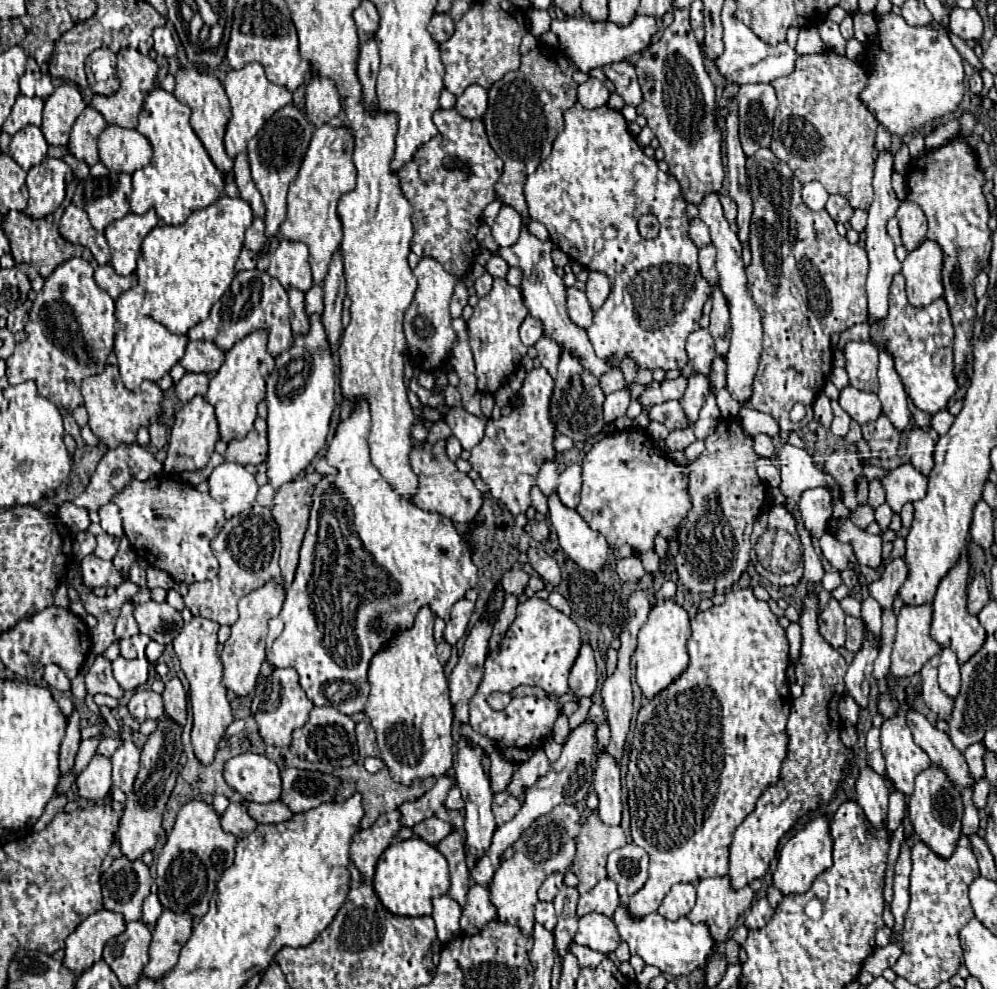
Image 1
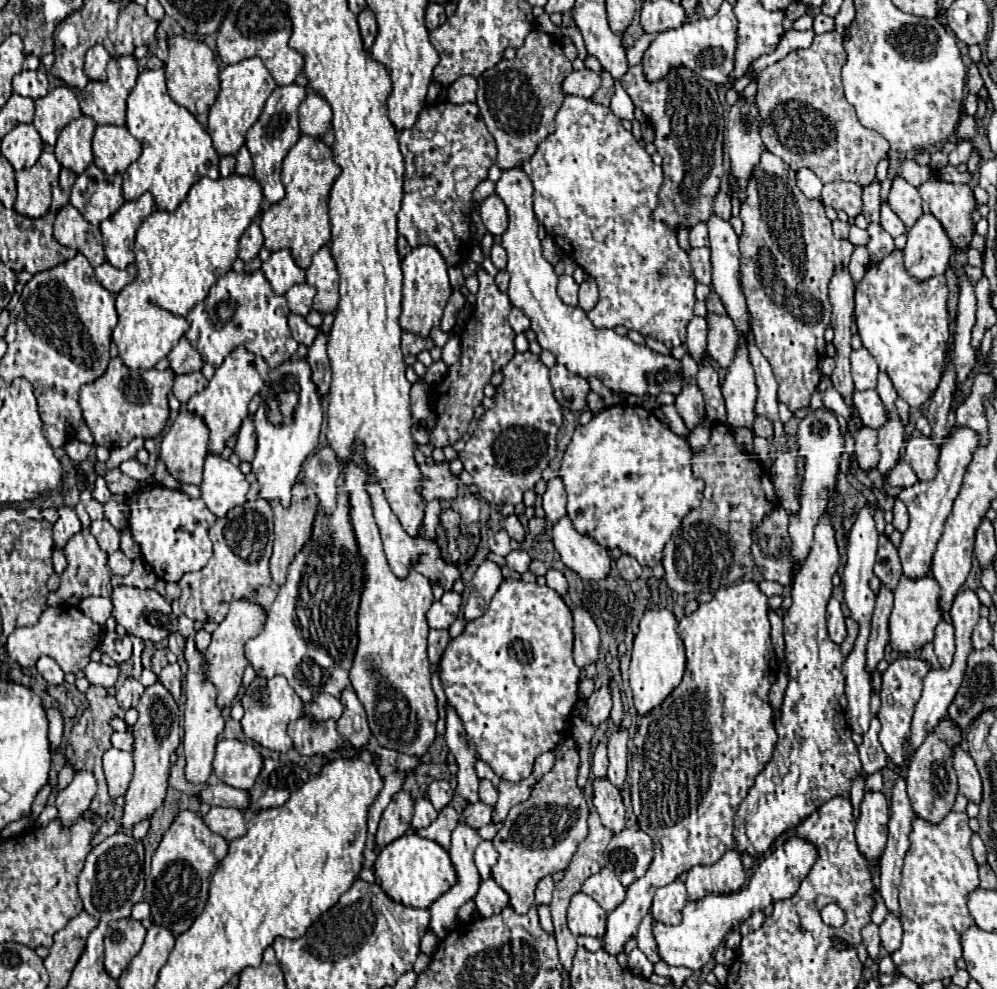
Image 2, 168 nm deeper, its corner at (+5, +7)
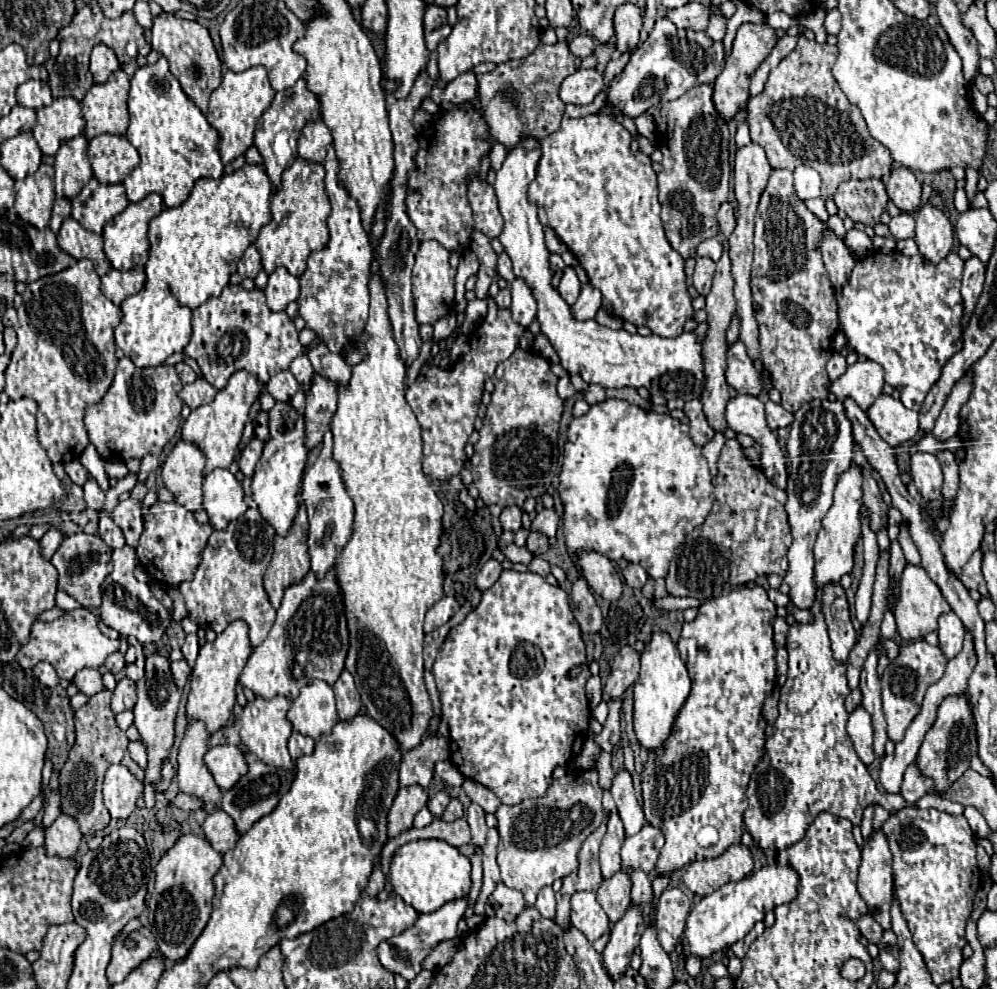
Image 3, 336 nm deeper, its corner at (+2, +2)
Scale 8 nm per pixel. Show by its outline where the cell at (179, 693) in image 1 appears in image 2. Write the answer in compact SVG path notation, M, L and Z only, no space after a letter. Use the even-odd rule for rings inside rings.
M167 664L161 674L159 674L159 682L169 690L169 694L179 700L179 694L181 694L181 670L179 670L179 664Z

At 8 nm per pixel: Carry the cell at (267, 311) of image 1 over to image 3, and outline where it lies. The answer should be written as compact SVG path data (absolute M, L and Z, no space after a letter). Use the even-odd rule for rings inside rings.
M226 285L218 297L210 297L194 309L192 339L184 347L184 355L198 363L202 377L210 385L224 389L230 375L240 369L248 371L266 385L270 377L288 369L294 357L304 355L304 347L298 341L298 331L292 319L284 311L272 313L266 307L262 291L246 291L242 285Z

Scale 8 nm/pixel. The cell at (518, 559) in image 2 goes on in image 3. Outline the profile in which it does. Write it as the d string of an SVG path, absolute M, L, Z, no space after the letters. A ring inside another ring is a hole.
M510 543L510 545L502 547L502 553L504 553L506 559L510 559L512 563L524 563L524 565L528 565L528 561L532 559L532 555L530 555L524 547L518 547L516 543Z

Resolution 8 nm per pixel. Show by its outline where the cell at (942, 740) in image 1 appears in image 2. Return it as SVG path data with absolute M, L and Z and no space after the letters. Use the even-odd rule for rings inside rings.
M953 746L953 768L959 778L959 794L967 796L971 802L981 802L981 778L975 768L973 758L969 752L961 750L961 746Z

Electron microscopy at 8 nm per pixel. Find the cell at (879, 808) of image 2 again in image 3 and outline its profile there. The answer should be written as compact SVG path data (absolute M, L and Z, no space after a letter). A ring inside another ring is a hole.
M878 831L878 835L872 833L872 837L864 843L858 893L864 899L868 913L882 925L882 929L892 929L892 855L882 831Z

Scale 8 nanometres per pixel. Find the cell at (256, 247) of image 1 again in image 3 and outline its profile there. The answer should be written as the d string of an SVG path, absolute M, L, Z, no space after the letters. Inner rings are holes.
M250 245L250 247L244 251L244 255L240 257L240 261L238 261L238 273L240 273L242 279L244 279L244 277L256 279L256 275L260 273L260 269L262 269L260 255L258 255L256 247Z

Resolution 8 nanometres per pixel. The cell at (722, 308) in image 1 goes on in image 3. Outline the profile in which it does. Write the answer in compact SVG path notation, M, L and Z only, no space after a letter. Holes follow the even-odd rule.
M734 343L728 349L728 369L726 369L726 381L730 387L734 387L738 393L754 395L758 397L764 391L762 379L752 363L752 359L746 353L744 343Z

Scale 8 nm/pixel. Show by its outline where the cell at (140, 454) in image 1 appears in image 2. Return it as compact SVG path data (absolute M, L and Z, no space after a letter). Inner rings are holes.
M135 458L129 460L129 462L123 462L123 464L121 464L121 470L127 472L129 476L133 476L133 478L139 482L144 482L150 477L146 465L140 464Z

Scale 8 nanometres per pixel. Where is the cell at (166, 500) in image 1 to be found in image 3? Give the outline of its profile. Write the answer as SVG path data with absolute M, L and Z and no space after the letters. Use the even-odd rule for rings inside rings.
M156 503L144 515L144 533L140 537L140 545L136 547L136 555L146 573L166 587L178 587L182 581L190 581L198 567L198 559L202 555L202 547L206 539L212 535L212 525L198 525L196 517L186 511L182 505Z

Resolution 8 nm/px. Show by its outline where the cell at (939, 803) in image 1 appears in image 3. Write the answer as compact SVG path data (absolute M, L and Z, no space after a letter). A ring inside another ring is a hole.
M964 693L950 695L938 707L938 717L932 729L926 733L926 739L920 747L916 763L924 775L934 779L936 793L942 793L946 791L946 787L950 787L950 783L954 783L970 767L970 759L976 753L978 753L978 735L976 735L976 723L972 717L972 705Z

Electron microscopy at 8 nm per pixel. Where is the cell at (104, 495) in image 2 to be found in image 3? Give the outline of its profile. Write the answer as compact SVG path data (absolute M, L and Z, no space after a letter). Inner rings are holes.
M88 445L88 449L82 453L82 457L80 457L80 463L88 469L88 473L98 481L98 485L104 489L104 491L108 491L108 475L106 475L106 471L104 471L104 461L102 461L102 457L96 453L96 449L92 447L92 445Z

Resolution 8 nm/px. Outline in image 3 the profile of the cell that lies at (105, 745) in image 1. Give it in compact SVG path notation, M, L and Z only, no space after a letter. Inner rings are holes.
M142 741L128 743L128 751L130 751L130 757L132 757L142 769L146 769L148 759L146 759L146 747L144 747L144 743L142 743Z

